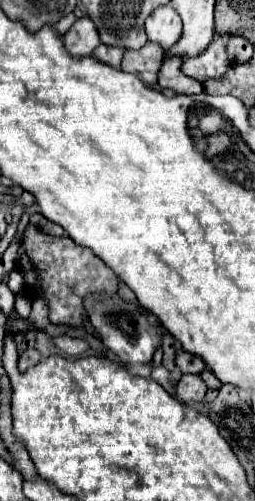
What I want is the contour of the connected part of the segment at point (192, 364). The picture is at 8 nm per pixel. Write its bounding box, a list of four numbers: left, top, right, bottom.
[175,351,207,373]

